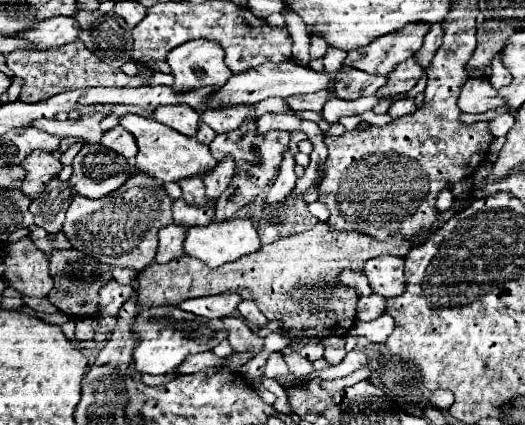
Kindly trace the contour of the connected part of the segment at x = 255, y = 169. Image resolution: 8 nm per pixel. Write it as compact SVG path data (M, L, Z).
M246 119L239 130L234 130L221 136L217 136L209 150L217 162L221 162L227 154L233 156L235 160L237 174L233 176L231 184L217 200L215 208L215 220L234 219L237 210L241 210L245 205L252 203L256 197L271 184L271 180L277 178L279 174L279 164L283 158L283 152L289 148L289 132L267 132L265 136L256 134L257 124L255 120Z

